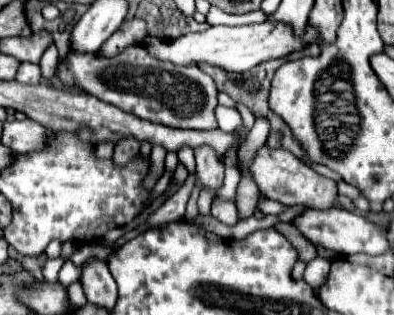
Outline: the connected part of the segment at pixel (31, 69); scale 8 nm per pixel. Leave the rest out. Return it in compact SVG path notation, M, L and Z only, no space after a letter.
M20 63L16 81L18 81L18 83L32 83L32 85L36 85L36 83L40 81L40 65Z

